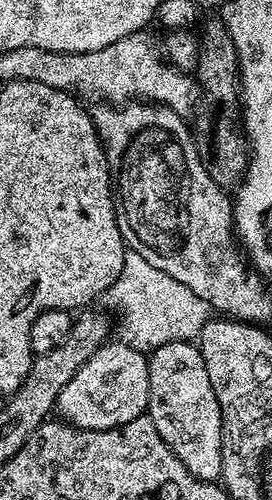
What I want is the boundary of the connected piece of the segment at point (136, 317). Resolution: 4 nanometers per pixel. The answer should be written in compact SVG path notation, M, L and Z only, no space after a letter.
M131 249L126 253L121 272L103 291L103 300L119 317L119 341L145 354L166 343L197 339L212 318L210 302L201 299L168 272L153 267L144 256Z

